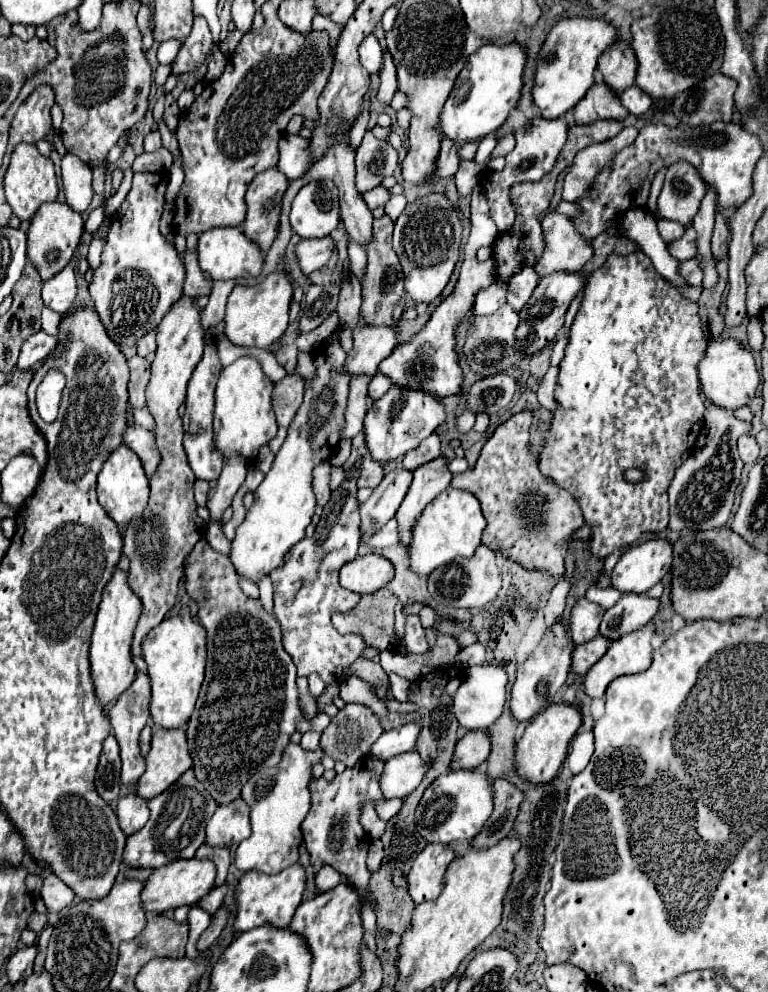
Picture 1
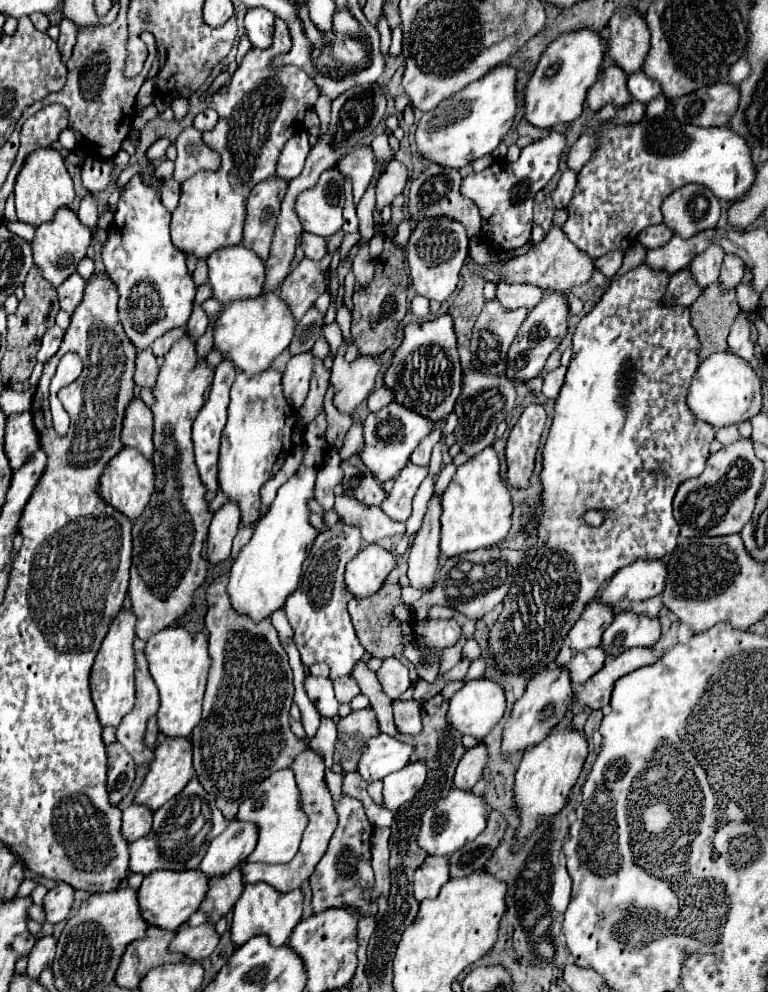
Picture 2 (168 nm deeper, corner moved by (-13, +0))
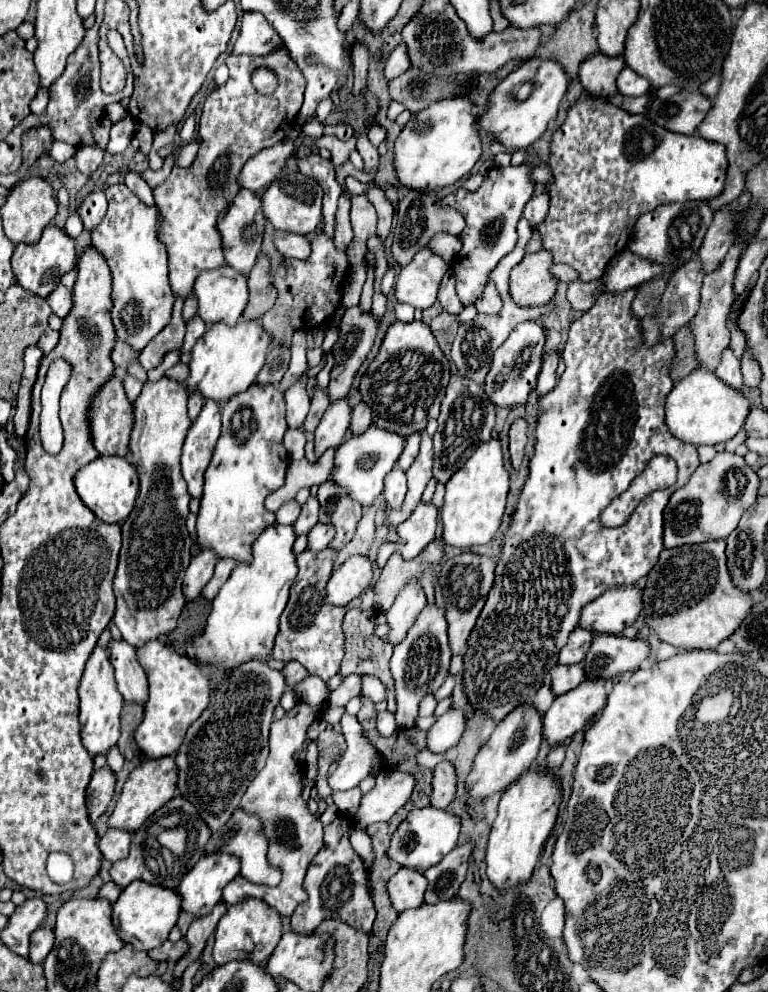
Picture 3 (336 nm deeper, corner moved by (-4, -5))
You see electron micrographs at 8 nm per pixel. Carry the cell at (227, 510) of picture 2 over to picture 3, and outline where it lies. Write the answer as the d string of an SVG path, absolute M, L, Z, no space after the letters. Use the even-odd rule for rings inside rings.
M204 550L204 552L198 552L188 570L186 570L186 576L184 576L184 582L182 582L182 592L184 592L184 602L192 602L200 592L202 588L208 584L208 580L212 578L214 574L214 566L216 566L216 556L212 554L212 550Z

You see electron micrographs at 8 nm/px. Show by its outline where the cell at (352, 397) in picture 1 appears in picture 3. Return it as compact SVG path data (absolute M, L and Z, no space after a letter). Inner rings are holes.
M329 448L328 452L324 452L324 456L316 462L316 464L306 464L306 458L302 458L300 462L292 462L288 466L288 474L286 474L286 484L284 488L276 490L274 494L270 494L270 498L266 500L268 510L276 512L286 500L294 498L296 492L300 488L310 488L314 484L322 484L330 478L330 470L332 470L332 462L334 462L335 449Z

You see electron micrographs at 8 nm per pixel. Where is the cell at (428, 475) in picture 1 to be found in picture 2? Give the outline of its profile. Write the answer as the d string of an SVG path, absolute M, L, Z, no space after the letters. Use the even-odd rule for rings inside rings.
M431 495L427 513L415 539L409 547L409 581L413 587L431 589L437 559L439 559L439 517L441 517L441 495Z

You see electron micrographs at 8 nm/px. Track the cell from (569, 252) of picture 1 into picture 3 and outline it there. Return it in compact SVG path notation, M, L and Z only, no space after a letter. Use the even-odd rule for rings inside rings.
M540 250L524 256L510 272L510 296L518 306L544 306L556 292L556 280L550 274L552 254Z

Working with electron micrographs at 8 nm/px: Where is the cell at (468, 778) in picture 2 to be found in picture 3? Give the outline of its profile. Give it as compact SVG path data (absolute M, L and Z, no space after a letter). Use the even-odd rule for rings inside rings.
M444 760L434 768L430 806L444 810L452 802L454 792L456 792L456 774L452 770L452 764Z

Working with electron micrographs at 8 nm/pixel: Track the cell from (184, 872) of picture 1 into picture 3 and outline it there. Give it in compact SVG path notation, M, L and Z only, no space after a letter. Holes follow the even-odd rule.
M132 882L132 886L124 888L118 900L112 904L112 924L116 928L118 938L124 944L130 944L134 950L152 950L168 940L168 932L176 924L180 916L180 896L174 890L152 886L146 882Z

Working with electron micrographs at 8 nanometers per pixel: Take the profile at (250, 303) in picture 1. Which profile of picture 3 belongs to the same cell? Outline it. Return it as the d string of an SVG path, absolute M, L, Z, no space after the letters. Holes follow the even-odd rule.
M240 320L234 328L224 326L224 324L212 324L210 330L204 332L200 342L194 344L192 348L192 358L190 358L190 374L188 382L184 382L188 394L194 390L198 392L204 400L214 400L218 404L228 402L236 394L244 392L248 386L254 384L256 374L264 366L266 352L270 348L270 338L266 330L258 322L244 322Z

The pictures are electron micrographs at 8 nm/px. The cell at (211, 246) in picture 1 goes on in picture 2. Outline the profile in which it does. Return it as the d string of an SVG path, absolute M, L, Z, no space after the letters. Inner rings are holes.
M243 243L223 247L213 251L207 257L209 263L209 283L213 287L213 297L219 299L221 303L231 303L235 299L245 299L245 297L257 297L263 291L265 285L265 263L253 249L245 247Z

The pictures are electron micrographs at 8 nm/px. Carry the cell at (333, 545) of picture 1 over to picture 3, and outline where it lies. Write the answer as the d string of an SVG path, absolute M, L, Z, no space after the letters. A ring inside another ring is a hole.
M304 550L298 558L298 576L290 590L290 600L280 616L280 632L276 636L276 646L272 650L274 660L300 662L312 676L322 680L330 680L338 674L340 662L344 658L344 634L342 634L342 618L346 614L344 608L330 606L326 602L326 582L332 574L334 566L334 550L322 550L320 554L312 554Z

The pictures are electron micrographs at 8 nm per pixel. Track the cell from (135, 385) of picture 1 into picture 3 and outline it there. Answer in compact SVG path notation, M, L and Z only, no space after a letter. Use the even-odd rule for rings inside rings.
M116 340L114 348L112 348L112 362L114 362L116 366L128 368L128 364L130 364L130 362L134 362L134 360L138 360L138 354L136 354L136 352L132 352L132 350L130 350L130 346L128 346L126 342Z

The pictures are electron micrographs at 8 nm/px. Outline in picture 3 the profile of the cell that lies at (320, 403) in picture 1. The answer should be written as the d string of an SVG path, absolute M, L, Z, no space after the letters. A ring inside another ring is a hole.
M270 526L254 544L252 564L238 564L228 582L220 588L212 602L204 634L194 636L188 644L188 656L210 664L214 676L224 676L250 660L266 660L274 648L278 634L278 618L288 602L290 586L298 574L296 556L292 552L296 536L292 526Z

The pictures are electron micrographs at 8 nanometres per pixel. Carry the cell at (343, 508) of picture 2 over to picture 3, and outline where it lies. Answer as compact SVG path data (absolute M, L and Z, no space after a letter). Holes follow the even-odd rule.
M316 524L310 532L308 532L308 550L312 552L320 552L328 546L328 542L332 540L332 530L328 530L328 526L320 526Z

